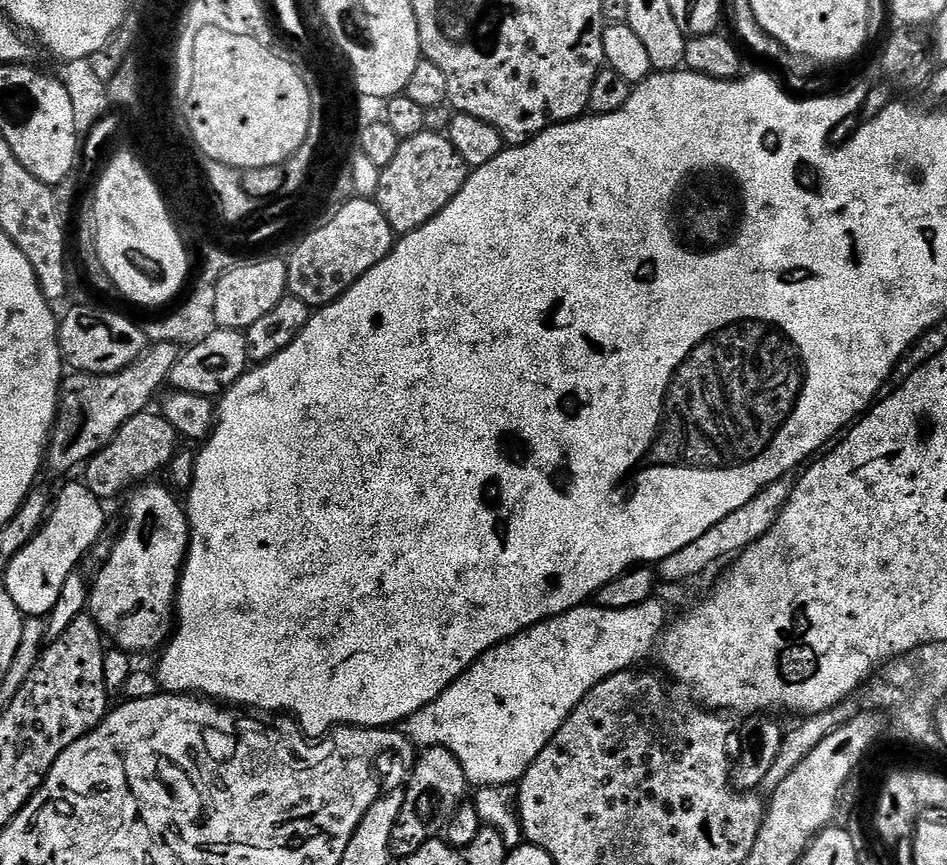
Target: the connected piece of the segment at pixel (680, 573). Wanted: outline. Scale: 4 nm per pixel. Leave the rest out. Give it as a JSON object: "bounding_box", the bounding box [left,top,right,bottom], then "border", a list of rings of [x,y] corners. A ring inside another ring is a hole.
{"bounding_box":[659,479,792,585],"border":[[[787,479],[766,486],[757,496],[750,498],[750,502],[746,502],[746,506],[742,506],[740,509],[734,510],[734,514],[722,518],[722,522],[711,527],[701,538],[695,539],[690,545],[684,546],[681,550],[675,551],[674,554],[659,561],[659,579],[664,584],[681,585],[686,583],[686,580],[700,575],[722,558],[742,552],[754,541],[757,541],[762,534],[768,532],[770,526],[774,526],[774,522],[778,518],[778,514],[784,509],[784,503],[787,502],[790,493],[792,493],[792,484]]]}

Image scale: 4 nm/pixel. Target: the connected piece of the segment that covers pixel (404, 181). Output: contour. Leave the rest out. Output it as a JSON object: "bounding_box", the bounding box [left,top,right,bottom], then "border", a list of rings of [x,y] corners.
{"bounding_box":[374,131,469,234],"border":[[[424,131],[422,134],[414,134],[414,138],[402,140],[398,146],[398,155],[390,161],[390,166],[379,169],[380,181],[376,184],[374,199],[382,214],[386,214],[386,222],[390,222],[393,232],[397,234],[413,232],[426,226],[426,222],[433,220],[460,193],[469,175],[468,164],[462,162],[462,154],[454,150],[445,133]]]}

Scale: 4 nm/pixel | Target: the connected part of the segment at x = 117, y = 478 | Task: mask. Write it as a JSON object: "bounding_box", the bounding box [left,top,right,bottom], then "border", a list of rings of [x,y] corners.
{"bounding_box":[82,410,177,502],"border":[[[145,410],[134,414],[118,430],[118,434],[83,465],[82,482],[102,502],[109,502],[119,492],[127,493],[145,483],[155,472],[160,472],[176,456],[177,432],[159,411]]]}

